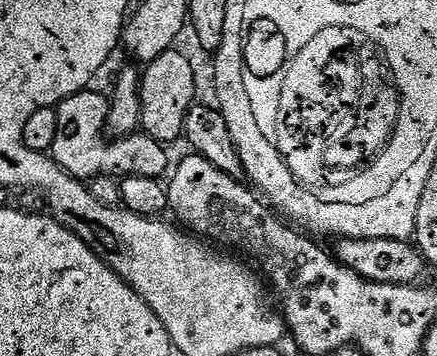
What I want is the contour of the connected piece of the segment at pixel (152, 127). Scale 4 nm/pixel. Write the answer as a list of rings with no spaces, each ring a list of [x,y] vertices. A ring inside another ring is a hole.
[[[174,48],[155,58],[153,63],[146,65],[140,77],[141,88],[141,128],[146,135],[152,136],[157,143],[171,146],[175,139],[184,135],[183,127],[186,115],[196,101],[197,82],[190,60]]]

